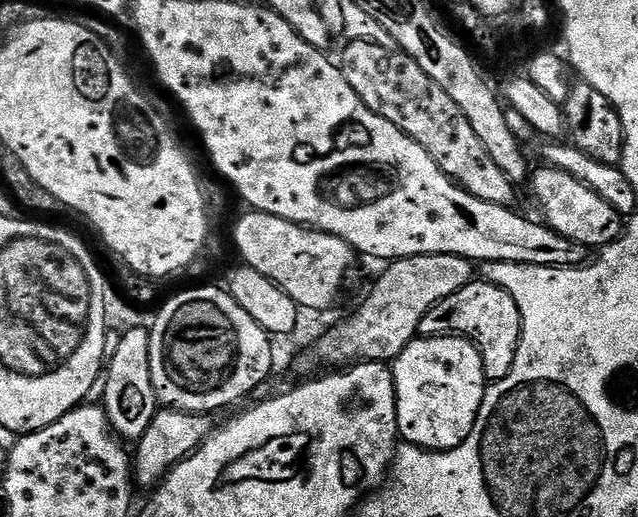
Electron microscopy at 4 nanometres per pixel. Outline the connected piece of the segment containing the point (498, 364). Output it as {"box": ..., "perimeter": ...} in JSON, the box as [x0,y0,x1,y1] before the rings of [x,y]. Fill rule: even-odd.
{"box":[418,279,522,382],"perimeter":[[[473,279],[451,297],[446,297],[424,315],[418,326],[421,338],[441,338],[459,334],[469,339],[481,353],[487,382],[503,380],[515,363],[516,349],[522,336],[522,318],[512,295],[483,279]]]}

